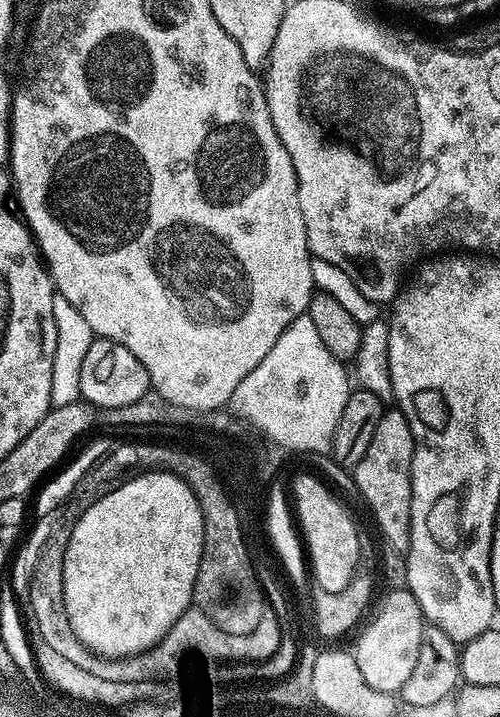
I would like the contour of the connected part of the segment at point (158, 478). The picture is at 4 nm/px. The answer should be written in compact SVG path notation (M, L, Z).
M147 472L110 490L73 524L66 546L64 598L69 626L89 652L118 660L133 657L163 639L179 616L193 607L192 591L202 562L204 523L198 500L186 482L169 472Z

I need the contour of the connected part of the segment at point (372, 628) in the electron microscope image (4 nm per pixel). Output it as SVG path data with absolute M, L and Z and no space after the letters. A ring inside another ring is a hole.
M404 586L386 593L372 624L364 626L365 624L359 629L360 637L356 640L356 648L354 647L358 669L362 670L362 676L370 686L374 686L374 690L399 693L406 678L410 678L410 673L414 670L414 662L418 662L418 646L426 627L424 615L414 594Z

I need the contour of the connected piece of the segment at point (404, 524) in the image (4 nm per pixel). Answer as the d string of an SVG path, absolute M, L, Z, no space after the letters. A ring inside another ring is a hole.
M392 406L378 418L378 426L374 429L374 438L370 438L370 446L366 454L362 454L362 462L354 469L356 488L362 499L368 503L380 532L387 543L397 546L408 542L408 501L410 499L410 465L414 458L414 442L410 439L406 418L400 415L400 409Z

